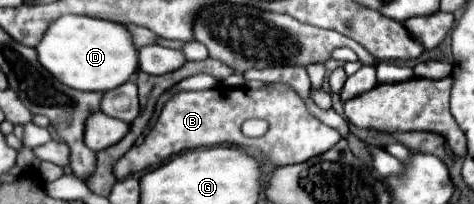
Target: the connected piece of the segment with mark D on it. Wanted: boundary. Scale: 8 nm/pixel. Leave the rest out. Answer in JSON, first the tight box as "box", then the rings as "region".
{"box":[35,16,137,92],"region":[[[61,16],[55,20],[35,46],[39,64],[49,70],[57,80],[75,90],[97,90],[107,92],[113,90],[137,72],[137,48],[125,26],[99,20],[91,16]]]}

